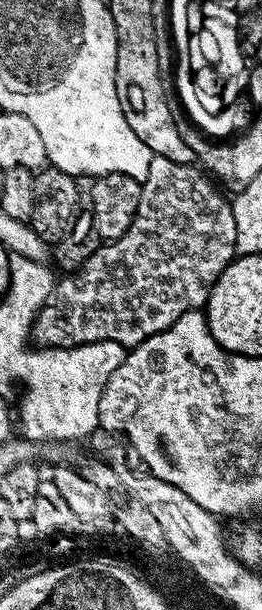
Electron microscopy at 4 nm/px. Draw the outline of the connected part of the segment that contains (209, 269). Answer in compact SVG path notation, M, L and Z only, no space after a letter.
M152 155L149 174L141 183L141 202L129 230L125 230L121 238L104 243L76 272L60 279L43 308L36 313L30 339L38 347L73 348L76 344L96 344L106 340L124 346L145 342L173 326L181 314L202 309L211 287L225 266L235 259L237 222L233 218L232 201L226 200L211 185L210 175L191 164L169 162L169 158Z

